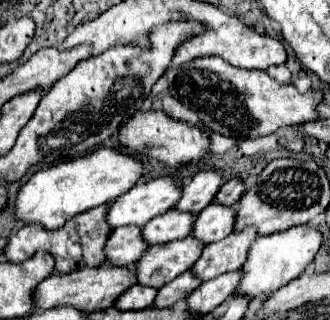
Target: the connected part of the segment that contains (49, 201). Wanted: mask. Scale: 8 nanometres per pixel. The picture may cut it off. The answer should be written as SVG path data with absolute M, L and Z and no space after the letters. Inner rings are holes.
M98 148L92 154L60 162L50 168L38 170L26 186L20 188L16 198L16 220L26 224L42 224L46 230L56 230L66 220L90 208L102 206L128 192L144 174L144 164L134 154L122 154L116 148Z

